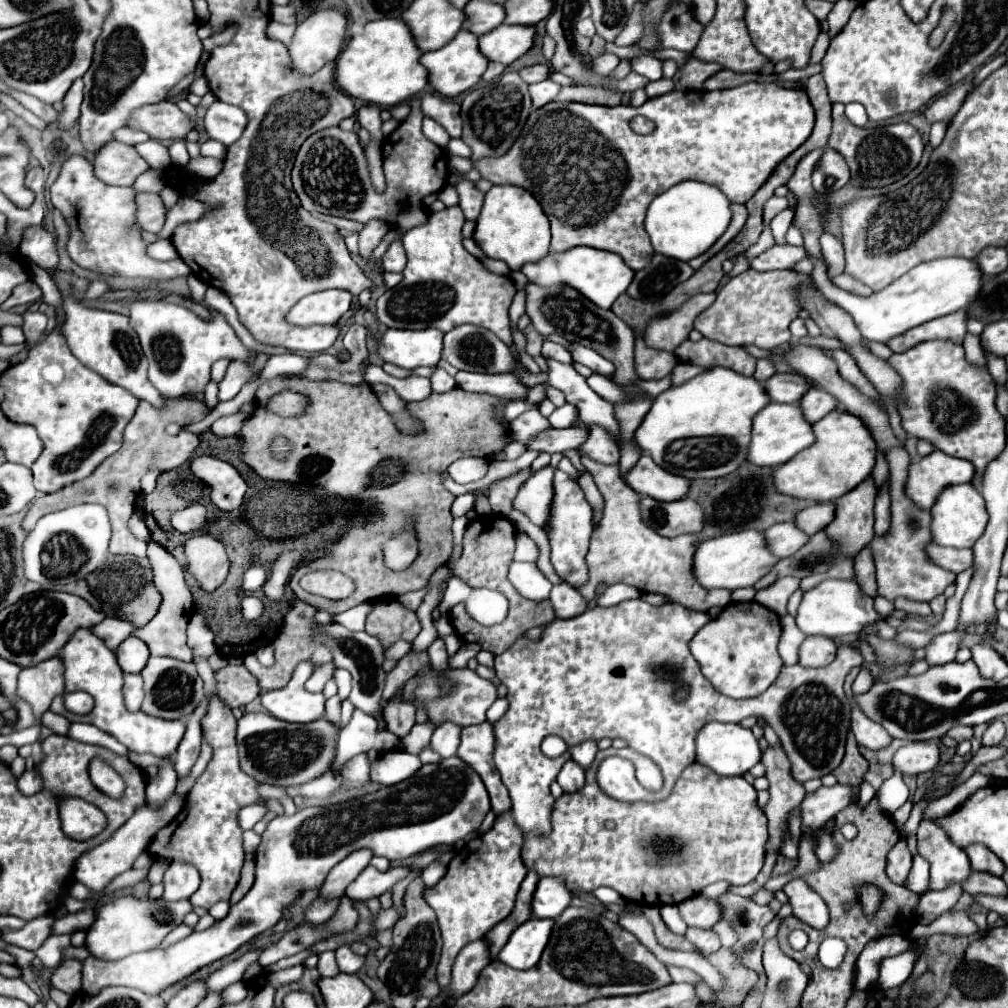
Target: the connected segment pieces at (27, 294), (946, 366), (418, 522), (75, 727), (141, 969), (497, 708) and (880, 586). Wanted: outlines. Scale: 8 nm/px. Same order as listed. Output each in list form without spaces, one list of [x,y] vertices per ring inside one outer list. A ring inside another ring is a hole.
[[[31,281],[31,283],[25,283],[25,285],[19,285],[17,289],[15,289],[15,293],[1,305],[1,309],[3,311],[7,311],[7,309],[11,309],[11,307],[15,307],[15,305],[27,305],[27,303],[35,303],[35,301],[39,301],[43,297],[43,291]]]
[[[925,341],[905,353],[893,353],[889,363],[905,377],[905,393],[909,393],[909,409],[899,413],[903,429],[929,439],[947,455],[971,461],[975,467],[971,483],[979,487],[985,467],[1003,453],[1007,441],[1005,421],[995,409],[997,391],[989,371],[969,365],[963,347],[951,341]]]
[[[279,375],[259,385],[255,391],[255,413],[245,421],[239,431],[243,461],[265,481],[289,481],[289,483],[309,483],[323,487],[331,495],[347,501],[371,503],[371,513],[357,517],[351,527],[347,527],[337,541],[327,545],[325,553],[309,563],[301,563],[293,575],[289,587],[297,599],[307,605],[327,611],[343,613],[355,605],[369,599],[399,597],[399,593],[409,593],[425,587],[431,573],[443,567],[451,555],[453,535],[451,535],[451,503],[453,495],[443,487],[441,473],[459,457],[493,457],[505,447],[505,425],[493,419],[493,405],[497,397],[483,393],[469,393],[455,387],[447,393],[431,393],[419,403],[409,403],[411,415],[425,423],[423,435],[401,435],[393,425],[389,413],[381,407],[379,399],[369,385],[347,385],[341,381],[311,381],[301,375]],[[281,391],[293,391],[307,397],[307,407],[299,417],[281,417],[267,409],[273,395]],[[275,435],[285,435],[293,443],[293,451],[287,461],[279,463],[269,457],[267,445]],[[381,465],[381,477],[373,477],[375,469]],[[407,519],[415,519],[415,533],[419,541],[419,557],[405,571],[385,569],[381,563],[381,543],[393,537]],[[315,569],[337,569],[353,577],[357,589],[351,597],[341,601],[323,599],[305,593],[299,587],[299,579],[307,571]]]
[[[71,723],[69,737],[75,739],[75,741],[81,741],[81,743],[89,743],[89,745],[101,745],[105,749],[111,749],[117,755],[129,757],[129,749],[125,749],[125,745],[117,743],[115,737],[111,737],[109,733],[103,733],[95,725],[89,725],[89,723]]]
[[[449,757],[439,763],[423,765],[413,777],[359,799],[331,807],[303,807],[293,817],[279,815],[261,835],[255,853],[257,869],[253,887],[231,907],[225,919],[215,921],[205,931],[193,931],[189,937],[165,949],[133,953],[121,961],[87,957],[81,969],[81,989],[91,997],[109,985],[123,985],[147,995],[159,995],[163,989],[193,975],[201,967],[231,955],[259,933],[273,929],[281,919],[283,907],[291,905],[303,891],[319,887],[329,869],[345,859],[345,853],[369,847],[375,855],[399,861],[435,847],[453,847],[457,841],[477,831],[489,811],[489,795],[481,777],[457,757]]]
[[[499,697],[499,699],[495,699],[495,703],[493,703],[493,705],[487,709],[487,719],[489,719],[491,723],[499,721],[499,719],[505,715],[507,707],[509,707],[509,703],[507,703],[507,699],[505,699],[505,697]]]
[[[887,449],[885,453],[889,471],[891,471],[891,531],[883,537],[875,537],[869,547],[873,551],[875,567],[877,567],[877,593],[889,599],[895,597],[907,597],[915,601],[931,601],[939,593],[945,591],[949,583],[955,581],[955,575],[951,571],[945,571],[937,565],[933,565],[925,557],[925,543],[931,541],[929,533],[929,511],[917,509],[917,505],[911,505],[911,501],[903,493],[905,473],[911,463],[907,451],[901,449]]]

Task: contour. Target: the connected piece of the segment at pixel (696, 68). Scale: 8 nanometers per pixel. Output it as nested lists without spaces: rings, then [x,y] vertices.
[[[691,57],[689,63],[681,69],[681,85],[683,85],[685,89],[703,89],[703,83],[705,83],[711,75],[715,75],[715,73],[719,73],[719,71],[723,71],[723,69],[725,69],[725,67],[721,67],[721,65],[701,63],[701,61],[697,61],[695,57]]]

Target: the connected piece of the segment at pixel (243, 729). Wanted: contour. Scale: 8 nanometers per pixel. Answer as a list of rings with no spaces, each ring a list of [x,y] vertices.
[[[245,713],[237,727],[237,747],[241,769],[257,783],[291,787],[309,783],[329,771],[337,759],[339,725],[325,717],[311,723],[287,723],[269,713]]]

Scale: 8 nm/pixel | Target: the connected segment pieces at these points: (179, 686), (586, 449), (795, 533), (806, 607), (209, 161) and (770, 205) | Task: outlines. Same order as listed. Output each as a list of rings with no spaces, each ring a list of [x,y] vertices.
[[[149,657],[145,669],[141,671],[141,677],[145,681],[145,687],[143,687],[145,699],[143,699],[141,711],[155,717],[163,717],[163,719],[187,717],[205,697],[203,681],[197,675],[197,669],[193,663],[177,661],[171,657]]]
[[[589,423],[589,437],[583,443],[583,453],[587,453],[589,457],[593,457],[595,461],[601,463],[617,463],[617,445],[609,433],[609,429],[603,429],[601,425]]]
[[[793,521],[777,523],[777,525],[769,527],[763,533],[763,537],[765,537],[765,543],[767,543],[769,551],[779,559],[793,555],[809,539],[805,533],[801,535],[801,531],[793,525]]]
[[[827,579],[817,587],[805,591],[803,601],[797,609],[795,623],[805,635],[825,635],[825,637],[839,637],[839,635],[857,635],[863,625],[875,621],[877,613],[873,609],[873,599],[861,591],[855,581],[839,581]]]
[[[187,143],[187,151],[191,155],[191,161],[181,169],[187,175],[195,175],[201,179],[213,179],[221,169],[223,169],[223,161],[221,159],[213,159],[213,157],[205,157],[199,151],[199,143]]]
[[[771,197],[771,199],[767,199],[765,201],[765,205],[763,205],[763,225],[767,227],[769,223],[771,223],[771,219],[779,213],[779,211],[783,211],[783,209],[787,209],[789,205],[787,205],[787,197]]]

